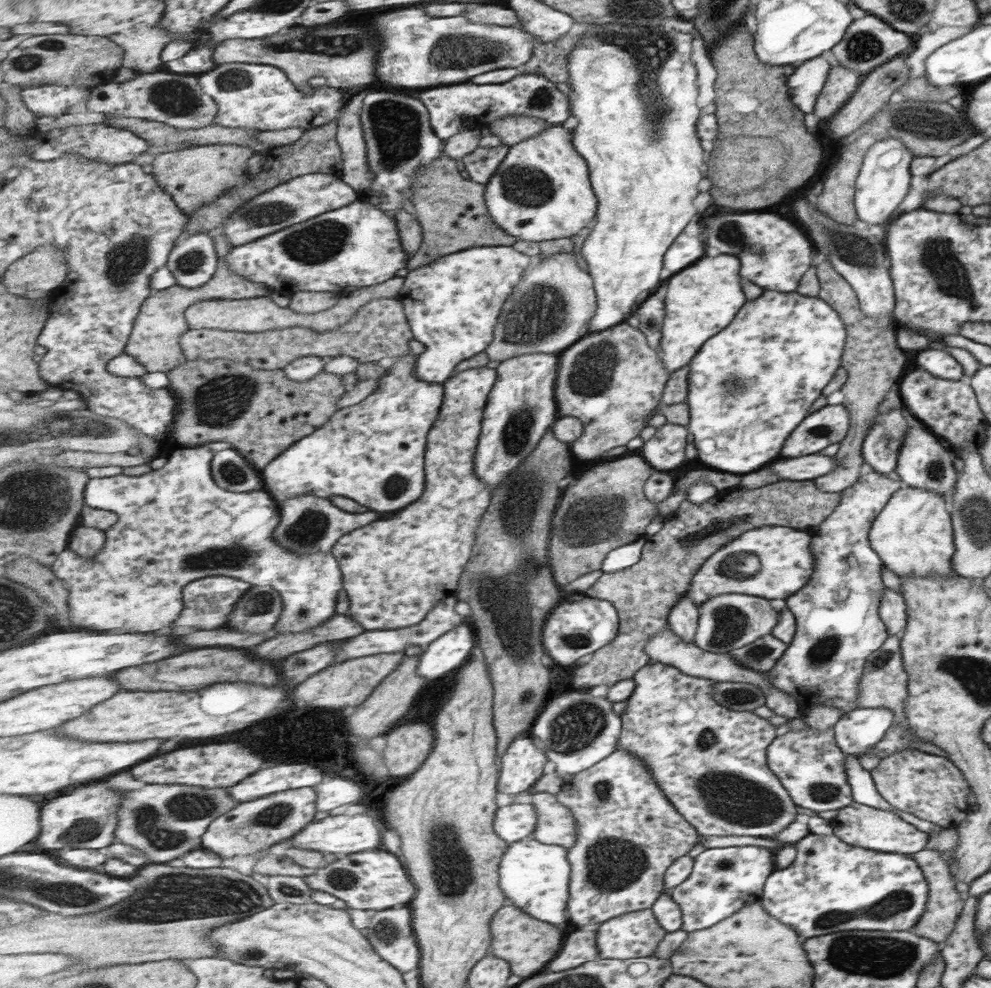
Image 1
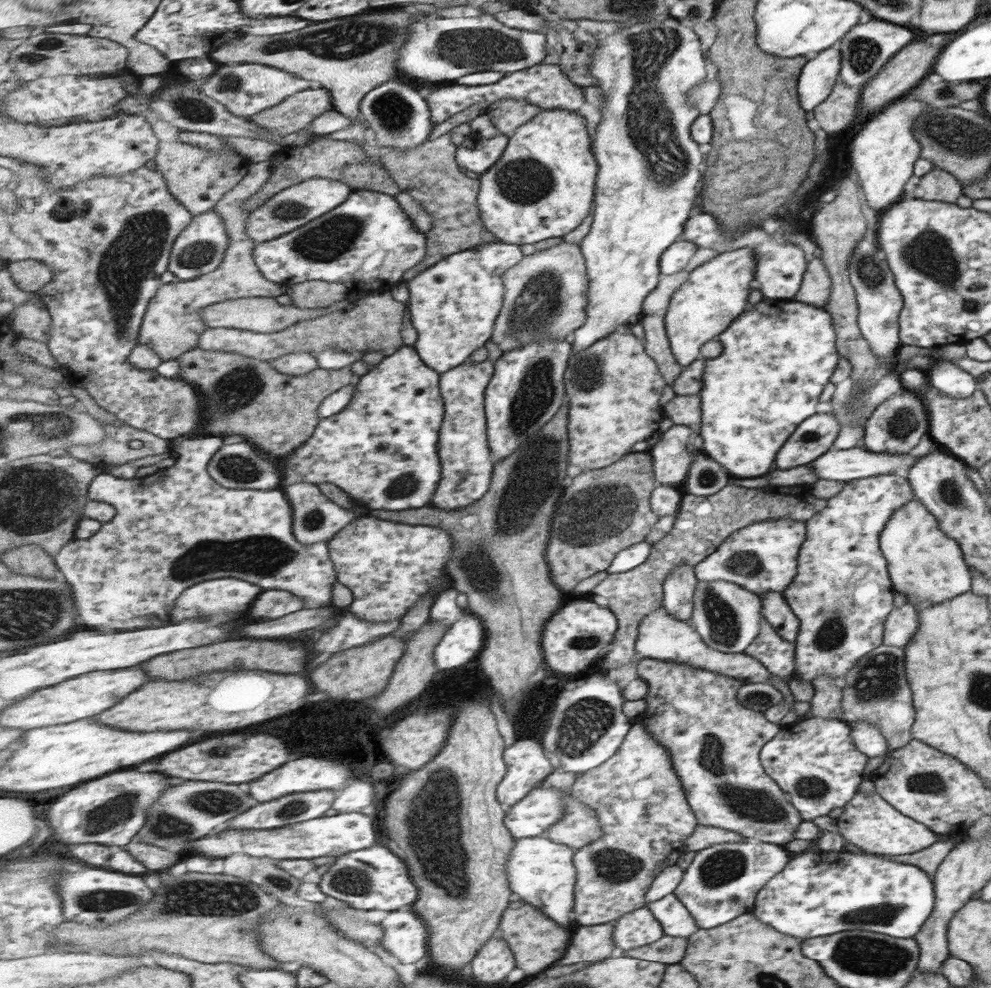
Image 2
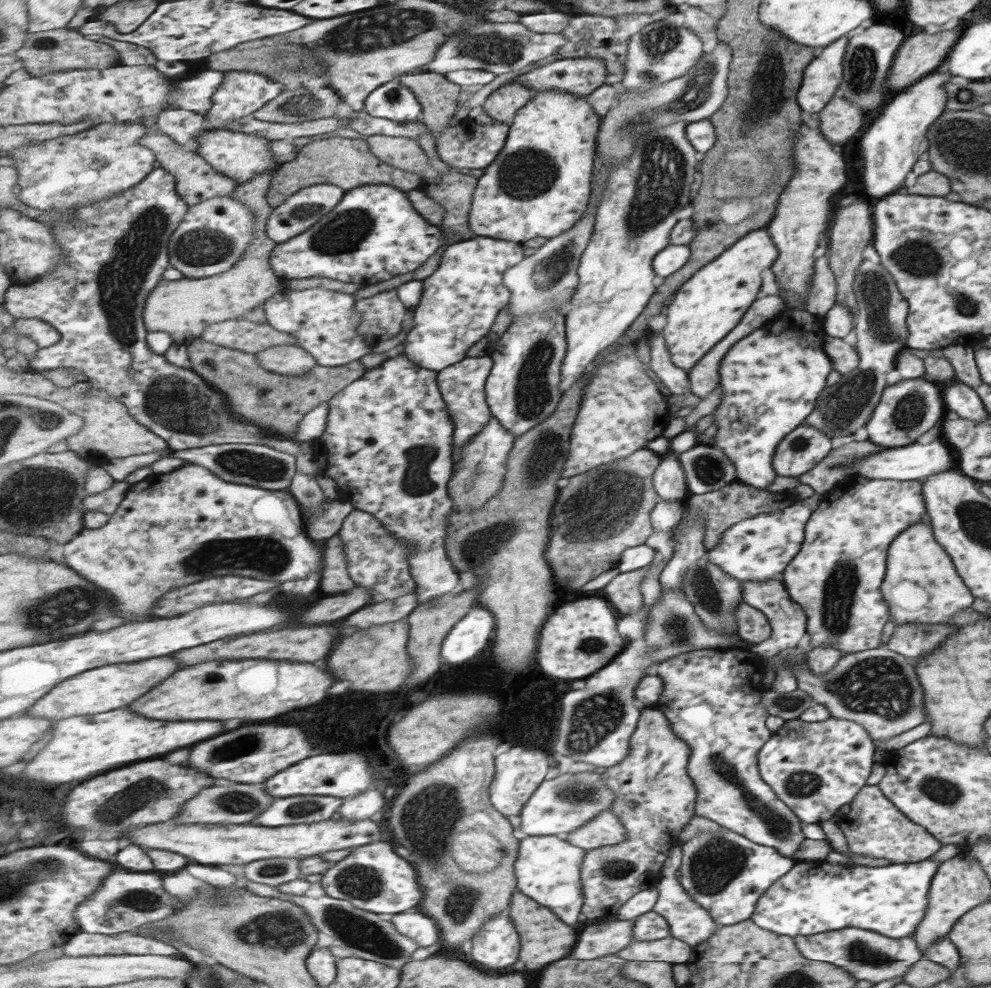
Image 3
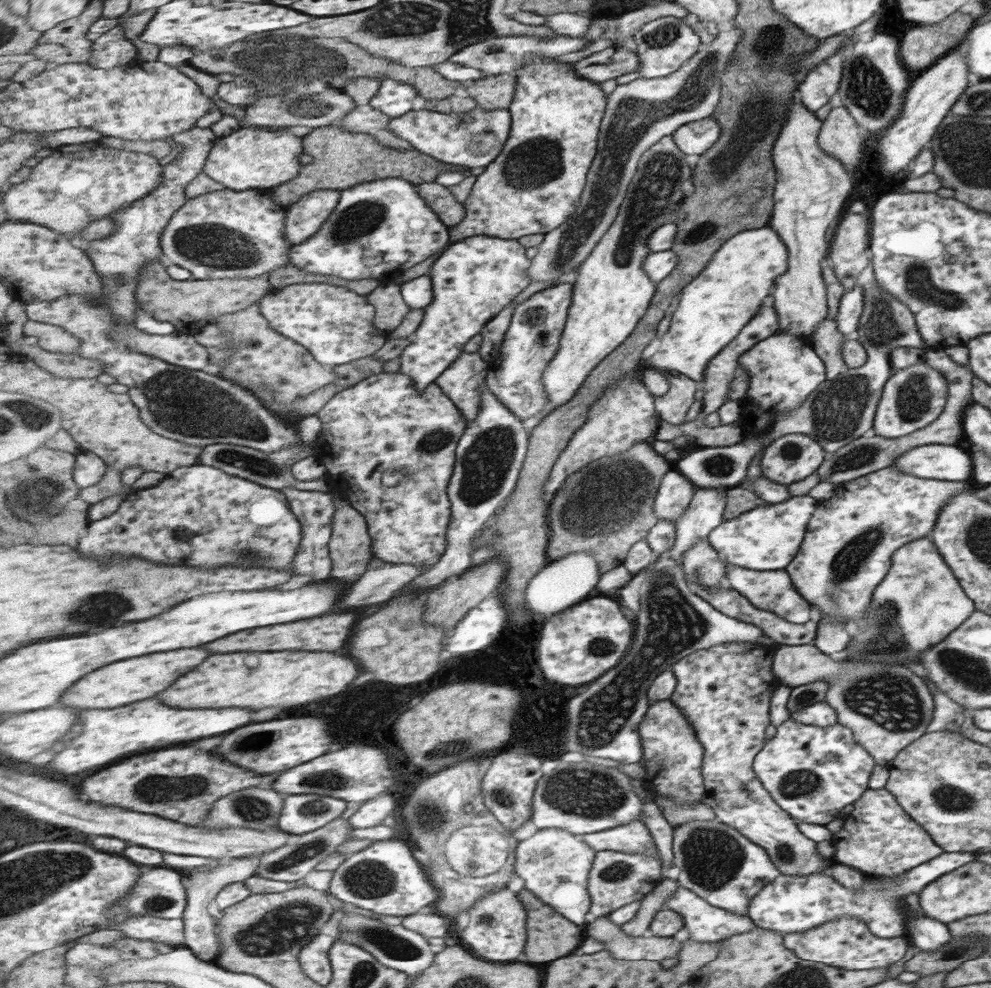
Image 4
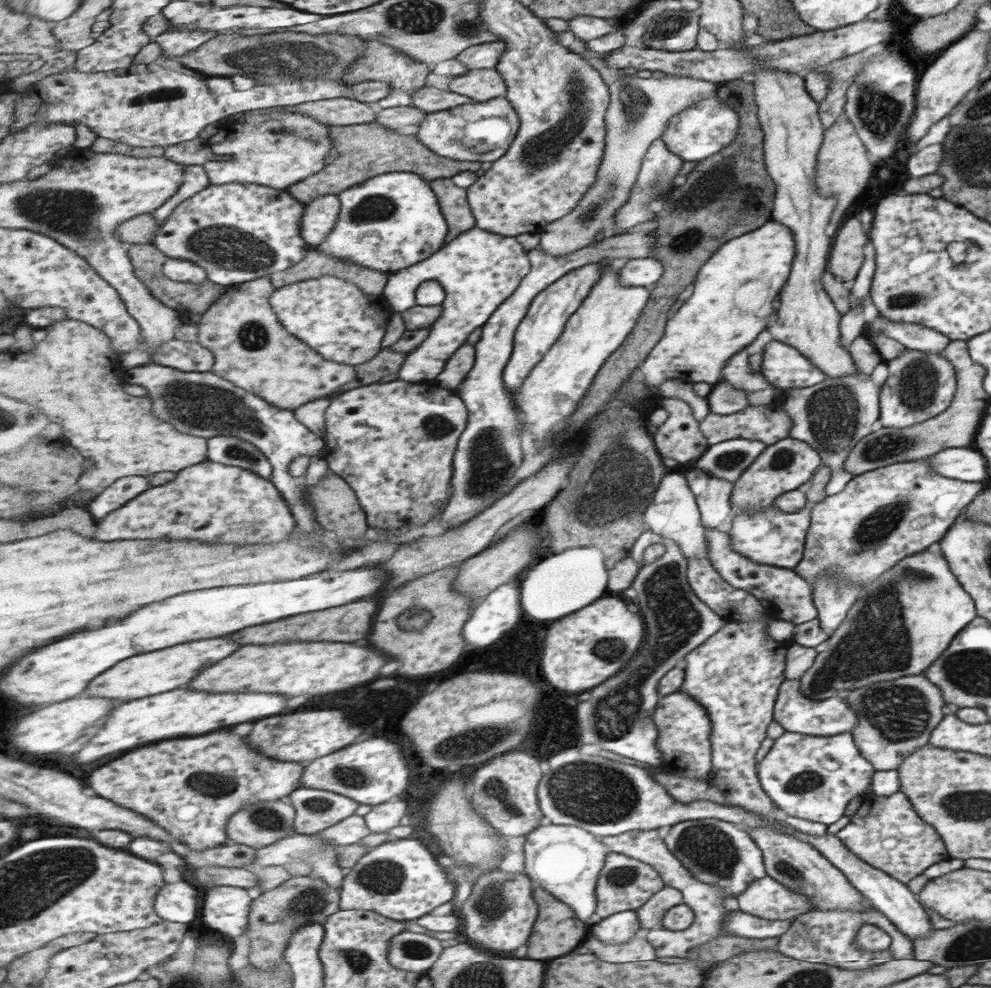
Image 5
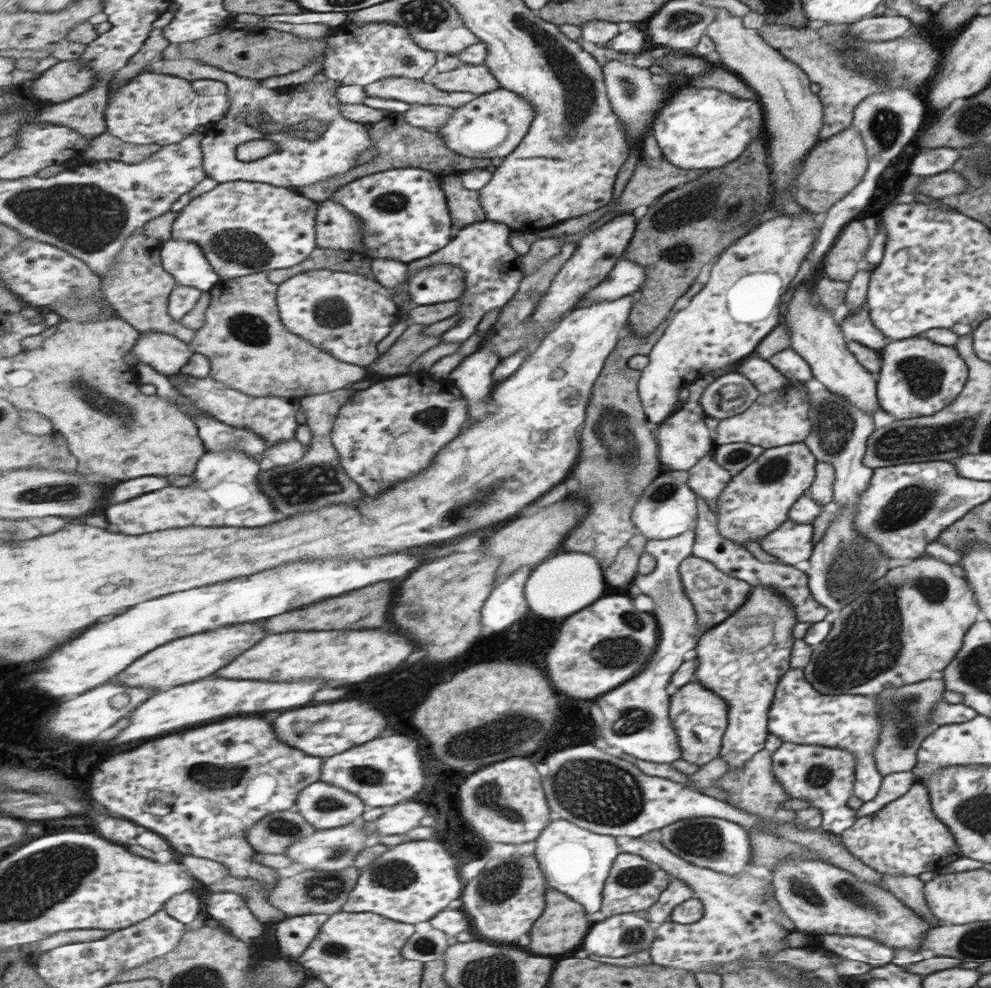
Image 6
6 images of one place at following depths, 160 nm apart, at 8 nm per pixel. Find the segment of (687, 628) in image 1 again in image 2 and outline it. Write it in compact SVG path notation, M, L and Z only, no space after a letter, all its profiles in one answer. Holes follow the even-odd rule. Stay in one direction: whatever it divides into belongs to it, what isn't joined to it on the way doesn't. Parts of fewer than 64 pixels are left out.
M685 566L673 568L665 578L663 609L674 619L689 620L693 606L693 591L697 581L694 568Z

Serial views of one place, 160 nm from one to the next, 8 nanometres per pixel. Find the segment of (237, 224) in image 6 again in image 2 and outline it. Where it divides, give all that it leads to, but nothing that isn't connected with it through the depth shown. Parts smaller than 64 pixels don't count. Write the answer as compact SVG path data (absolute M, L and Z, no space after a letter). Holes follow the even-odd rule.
M215 209L194 216L192 219L193 222L189 224L189 228L176 238L170 256L170 271L181 281L192 281L216 271L224 262L226 250L232 240L227 232L224 218Z

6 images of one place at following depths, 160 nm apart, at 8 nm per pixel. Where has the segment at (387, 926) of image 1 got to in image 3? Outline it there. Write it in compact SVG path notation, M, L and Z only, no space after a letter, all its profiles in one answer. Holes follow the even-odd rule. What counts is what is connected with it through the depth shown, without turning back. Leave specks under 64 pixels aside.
M402 912L393 915L392 921L401 934L416 940L420 944L420 948L437 944L439 936L442 935L437 928L438 922L424 912Z

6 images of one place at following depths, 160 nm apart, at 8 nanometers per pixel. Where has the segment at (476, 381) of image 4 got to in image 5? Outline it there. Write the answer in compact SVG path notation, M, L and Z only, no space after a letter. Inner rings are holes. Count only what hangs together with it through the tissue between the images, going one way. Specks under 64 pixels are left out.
M465 343L449 358L445 370L437 378L438 382L443 388L454 388L457 391L465 377L475 368L475 364L476 345Z

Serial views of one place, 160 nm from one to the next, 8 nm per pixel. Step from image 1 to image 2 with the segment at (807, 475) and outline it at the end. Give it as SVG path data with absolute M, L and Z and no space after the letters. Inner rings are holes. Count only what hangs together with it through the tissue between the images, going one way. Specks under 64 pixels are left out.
M853 447L847 450L838 450L829 448L824 452L815 462L809 462L813 466L815 474L819 480L831 481L851 481L859 478L867 478L868 476L877 476L878 474L893 474L895 470L903 468L909 470L917 461L920 456L911 456L911 454L889 454L889 453L876 453L868 451L867 449L860 449Z

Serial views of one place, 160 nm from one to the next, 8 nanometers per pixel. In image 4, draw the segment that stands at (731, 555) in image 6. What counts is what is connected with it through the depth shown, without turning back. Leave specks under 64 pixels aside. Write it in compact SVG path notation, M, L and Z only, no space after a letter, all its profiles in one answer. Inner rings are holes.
M726 564L725 584L759 610L776 614L779 618L793 624L803 624L809 620L811 605L800 596L796 588L793 588L791 578L783 569L757 572L733 566L733 564Z

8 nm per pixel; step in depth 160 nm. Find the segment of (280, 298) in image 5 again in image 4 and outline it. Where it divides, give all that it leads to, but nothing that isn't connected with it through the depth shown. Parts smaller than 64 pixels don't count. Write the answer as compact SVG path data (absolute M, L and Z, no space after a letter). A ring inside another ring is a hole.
M325 283L292 284L288 287L274 289L261 300L260 307L277 332L306 346L321 364L331 368L341 367L344 364L373 356L377 350L383 348L388 337L377 334L374 325L376 306L368 301L368 295L353 292L351 289L345 288L342 283L337 285Z

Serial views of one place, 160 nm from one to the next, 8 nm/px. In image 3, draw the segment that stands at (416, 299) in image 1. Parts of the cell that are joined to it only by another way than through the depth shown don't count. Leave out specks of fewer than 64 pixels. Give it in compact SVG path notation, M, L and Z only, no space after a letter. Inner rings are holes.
M477 237L449 245L437 270L424 281L420 306L412 309L414 326L403 342L408 360L438 373L461 363L471 346L491 332L499 312L509 306L512 290L504 284L505 272L525 258L525 245L508 240Z

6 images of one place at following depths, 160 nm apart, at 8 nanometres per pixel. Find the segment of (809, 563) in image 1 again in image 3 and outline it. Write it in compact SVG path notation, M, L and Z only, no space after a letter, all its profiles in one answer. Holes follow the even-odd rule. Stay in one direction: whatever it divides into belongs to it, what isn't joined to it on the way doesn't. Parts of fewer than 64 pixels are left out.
M814 492L809 498L794 499L781 510L761 513L736 522L721 534L719 540L708 551L705 551L710 560L709 564L717 566L723 574L740 583L781 578L785 566L800 549L805 523L823 497L822 494Z

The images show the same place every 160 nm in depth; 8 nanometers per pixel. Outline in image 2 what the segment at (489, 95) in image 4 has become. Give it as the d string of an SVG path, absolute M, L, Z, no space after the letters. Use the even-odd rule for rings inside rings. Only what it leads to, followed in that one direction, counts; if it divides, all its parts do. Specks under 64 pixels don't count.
M501 100L490 106L492 123L505 136L511 138L521 126L529 124L529 120L535 120L542 112L540 106L529 104L525 100Z

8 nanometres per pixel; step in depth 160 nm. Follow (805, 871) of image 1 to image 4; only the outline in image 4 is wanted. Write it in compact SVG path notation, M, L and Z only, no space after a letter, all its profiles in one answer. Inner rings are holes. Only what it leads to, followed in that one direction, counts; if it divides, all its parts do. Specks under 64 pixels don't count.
M945 852L935 858L919 864L900 876L866 875L862 877L862 888L849 890L839 884L829 872L814 872L805 876L789 876L780 874L769 888L761 888L761 892L753 897L746 915L759 929L784 934L808 931L809 928L827 923L840 916L852 916L865 921L867 930L878 938L895 938L905 936L904 898L907 894L918 893L929 883L948 874L956 868L975 860L969 852Z

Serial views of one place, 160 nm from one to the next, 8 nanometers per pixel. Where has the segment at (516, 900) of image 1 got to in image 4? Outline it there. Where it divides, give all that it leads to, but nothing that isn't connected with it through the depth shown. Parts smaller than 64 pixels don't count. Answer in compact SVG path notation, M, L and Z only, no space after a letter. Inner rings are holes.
M562 828L538 829L534 835L519 843L515 872L523 878L525 888L557 908L557 912L565 918L575 924L585 924L585 916L592 908L589 879L597 853L582 835Z

